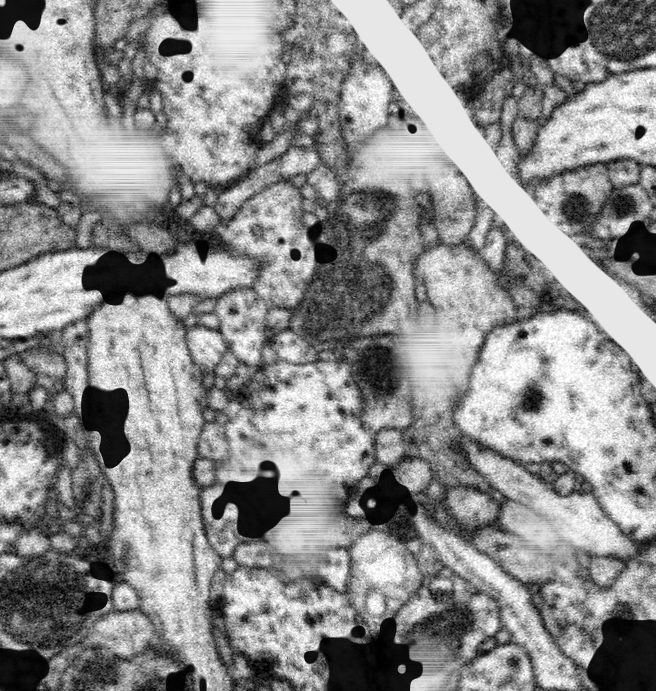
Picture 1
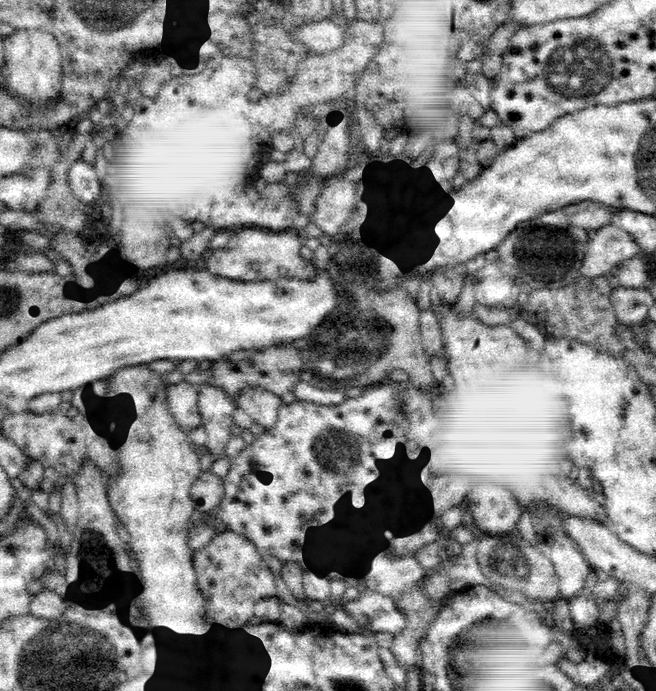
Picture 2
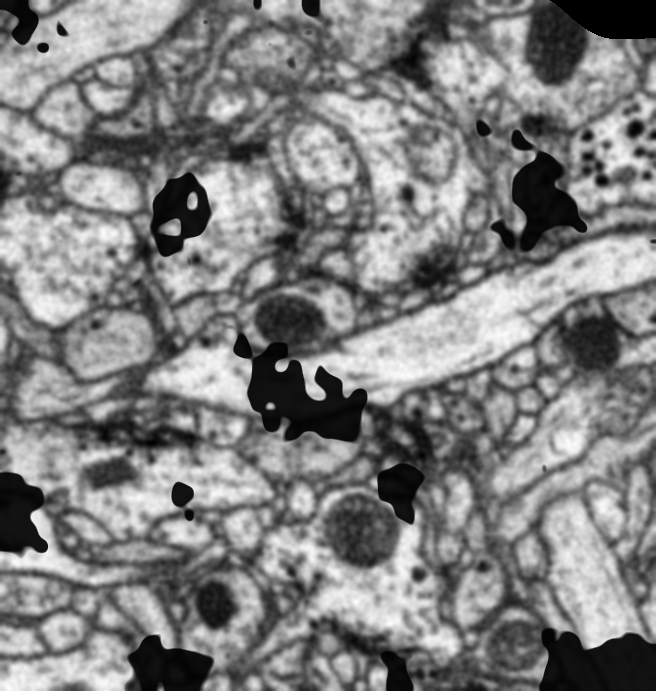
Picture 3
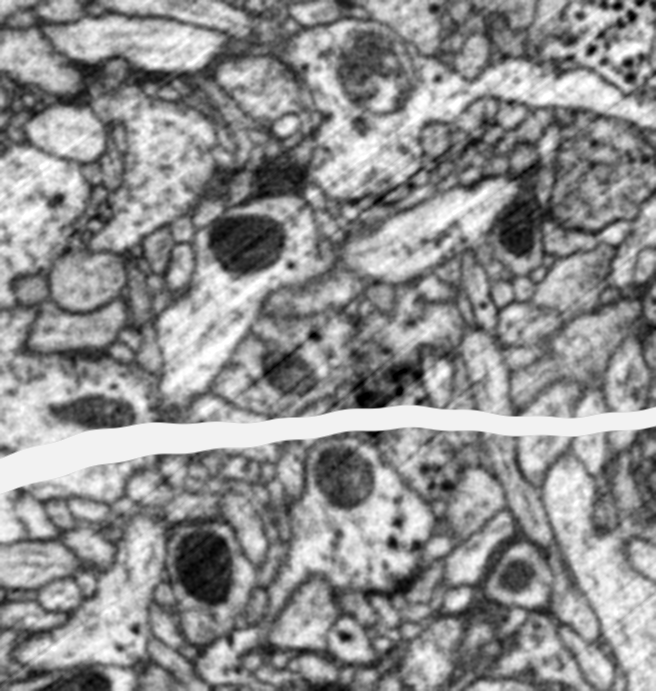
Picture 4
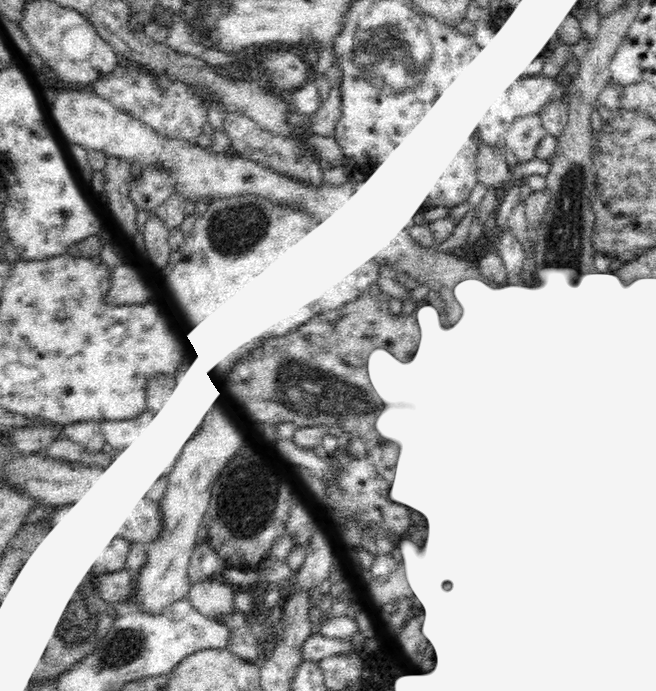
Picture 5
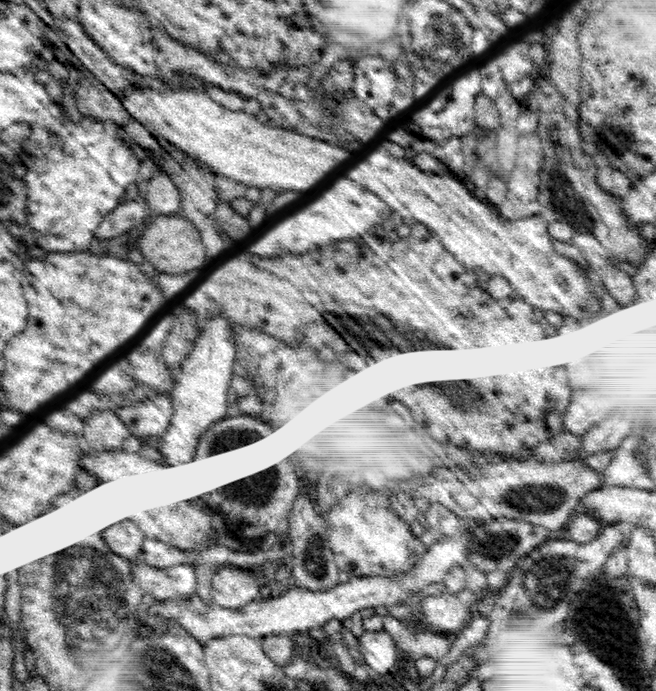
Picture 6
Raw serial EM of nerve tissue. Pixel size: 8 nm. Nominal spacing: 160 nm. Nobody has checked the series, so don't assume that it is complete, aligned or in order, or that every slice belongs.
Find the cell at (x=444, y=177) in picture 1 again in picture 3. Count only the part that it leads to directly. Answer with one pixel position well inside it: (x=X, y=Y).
(x=500, y=406)

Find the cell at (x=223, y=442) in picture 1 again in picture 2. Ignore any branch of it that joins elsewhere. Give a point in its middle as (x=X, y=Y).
(x=208, y=492)

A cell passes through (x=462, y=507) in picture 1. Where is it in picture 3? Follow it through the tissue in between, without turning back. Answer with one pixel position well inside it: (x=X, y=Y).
(x=530, y=553)

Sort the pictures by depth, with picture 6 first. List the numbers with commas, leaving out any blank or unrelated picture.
6, 5, 4, 3, 2, 1

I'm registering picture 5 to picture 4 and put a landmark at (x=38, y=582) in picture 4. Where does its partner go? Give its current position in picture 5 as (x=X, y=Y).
(x=46, y=506)

